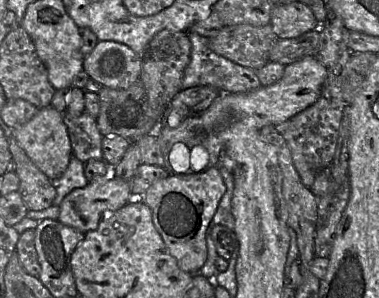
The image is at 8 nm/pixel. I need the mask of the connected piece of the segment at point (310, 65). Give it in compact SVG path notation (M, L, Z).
M305 57L285 66L282 78L270 85L261 86L245 93L221 93L220 96L204 111L185 117L174 128L158 128L155 133L162 150L165 167L169 174L174 174L168 161L173 142L185 144L188 148L200 145L208 136L216 136L232 123L240 120L253 120L258 129L267 125L277 125L313 105L321 95L327 78L325 66L315 57Z

